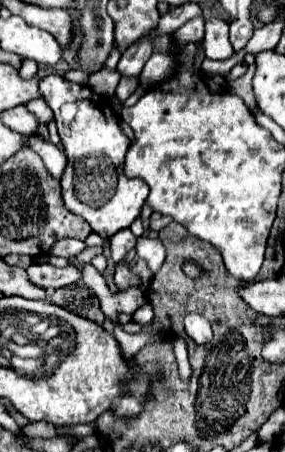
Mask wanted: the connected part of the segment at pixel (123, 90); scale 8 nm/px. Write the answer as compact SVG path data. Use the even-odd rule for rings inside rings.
M122 77L120 83L118 83L118 89L116 89L116 97L120 101L126 101L140 85L140 79L138 77Z

